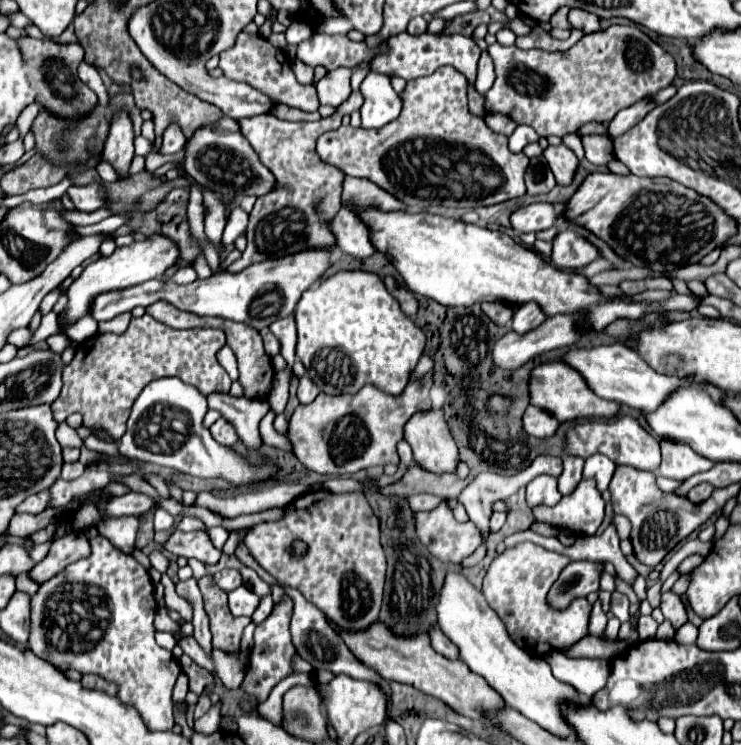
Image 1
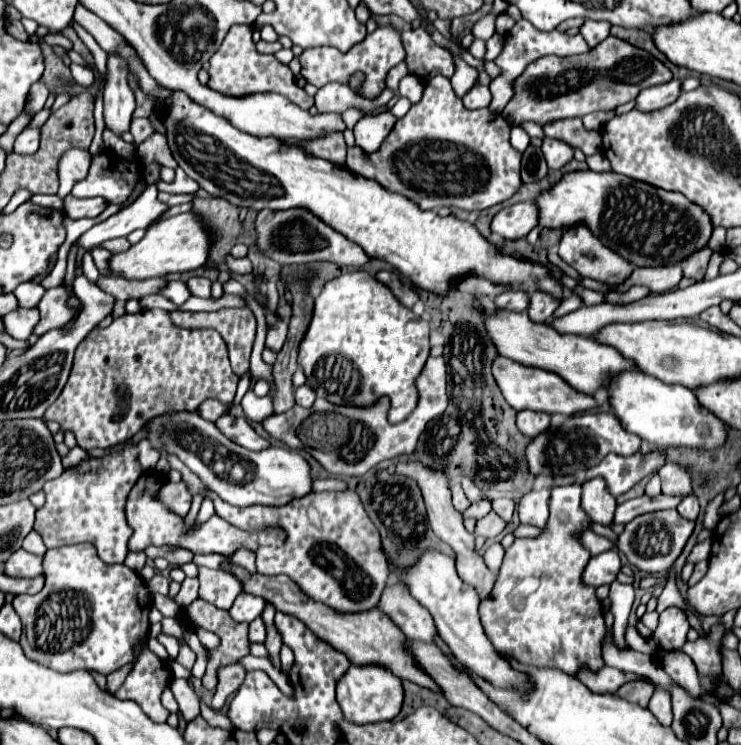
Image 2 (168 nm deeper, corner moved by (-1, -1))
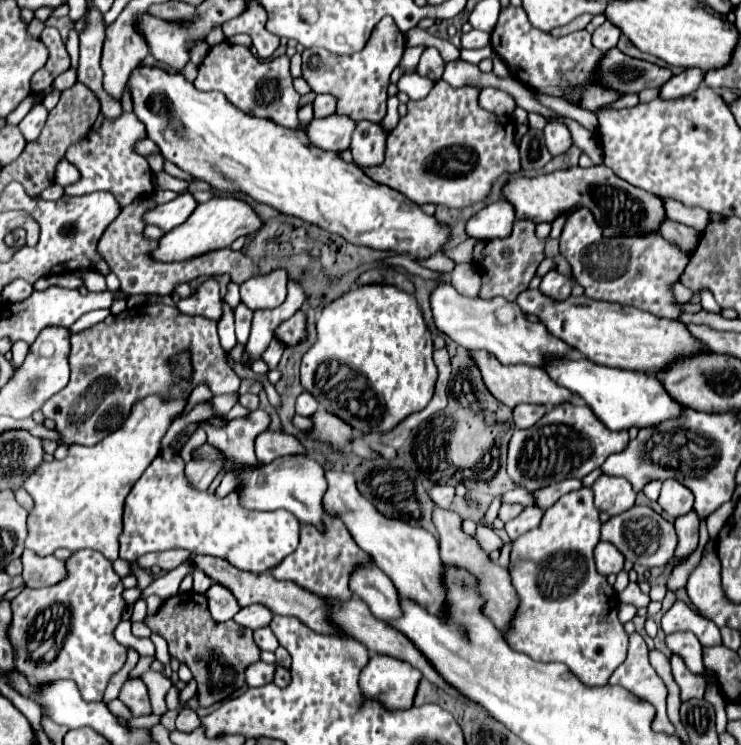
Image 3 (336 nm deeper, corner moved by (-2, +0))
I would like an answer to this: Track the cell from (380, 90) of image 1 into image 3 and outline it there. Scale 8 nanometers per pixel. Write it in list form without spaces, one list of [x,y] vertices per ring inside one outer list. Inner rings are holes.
[[[356,122],[352,134],[352,156],[356,166],[378,166],[384,160],[388,130],[380,122]]]

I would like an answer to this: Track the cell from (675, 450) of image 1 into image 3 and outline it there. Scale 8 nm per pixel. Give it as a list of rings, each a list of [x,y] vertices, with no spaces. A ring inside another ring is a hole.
[[[668,478],[668,480],[664,480],[664,484],[662,484],[662,492],[660,492],[658,504],[660,504],[672,518],[676,518],[676,516],[686,514],[688,510],[692,510],[694,494],[692,494],[684,484],[680,484],[676,478]]]

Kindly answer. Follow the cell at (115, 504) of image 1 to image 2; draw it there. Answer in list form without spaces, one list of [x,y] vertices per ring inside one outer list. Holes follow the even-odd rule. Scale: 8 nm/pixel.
[[[183,481],[165,483],[159,491],[159,499],[163,499],[163,503],[179,515],[187,515],[191,507],[191,491],[187,489],[187,483]]]

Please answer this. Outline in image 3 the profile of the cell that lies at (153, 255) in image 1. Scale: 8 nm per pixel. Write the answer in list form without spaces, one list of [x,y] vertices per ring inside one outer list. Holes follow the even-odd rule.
[[[220,196],[220,198],[212,198],[206,204],[196,206],[196,210],[188,216],[186,222],[182,222],[180,226],[172,228],[170,232],[166,232],[158,246],[150,252],[150,256],[158,262],[182,262],[182,260],[192,260],[198,258],[202,254],[220,250],[220,248],[228,248],[238,236],[244,234],[252,234],[254,230],[260,228],[260,218],[256,216],[256,212],[242,200],[232,198],[232,196]]]

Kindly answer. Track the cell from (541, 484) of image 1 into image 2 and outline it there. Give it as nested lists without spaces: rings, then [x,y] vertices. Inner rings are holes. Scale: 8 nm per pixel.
[[[533,489],[527,495],[523,495],[517,513],[521,523],[529,523],[543,529],[549,517],[549,489]]]

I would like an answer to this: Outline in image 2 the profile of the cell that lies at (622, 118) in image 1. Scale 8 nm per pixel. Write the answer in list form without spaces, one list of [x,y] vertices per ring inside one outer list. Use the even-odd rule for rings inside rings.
[[[671,79],[669,83],[663,83],[659,87],[649,87],[643,89],[637,97],[637,109],[639,111],[655,111],[655,109],[663,109],[667,105],[671,105],[677,97],[681,95],[681,81],[679,79]]]

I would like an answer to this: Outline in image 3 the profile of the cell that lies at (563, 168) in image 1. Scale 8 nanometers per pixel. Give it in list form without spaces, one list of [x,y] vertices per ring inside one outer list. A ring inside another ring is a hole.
[[[548,122],[544,128],[544,138],[546,138],[546,148],[552,156],[560,156],[572,146],[570,132],[560,122]]]

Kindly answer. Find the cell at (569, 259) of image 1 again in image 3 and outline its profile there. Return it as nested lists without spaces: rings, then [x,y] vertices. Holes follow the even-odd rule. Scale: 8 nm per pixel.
[[[574,210],[560,236],[560,254],[570,262],[576,282],[592,300],[628,304],[660,318],[676,320],[680,308],[670,294],[670,284],[678,282],[690,256],[660,238],[602,238],[600,226],[590,210]]]

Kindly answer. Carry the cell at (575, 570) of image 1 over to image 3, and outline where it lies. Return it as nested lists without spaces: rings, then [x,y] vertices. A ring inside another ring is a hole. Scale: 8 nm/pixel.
[[[598,542],[596,550],[594,550],[594,558],[596,558],[596,570],[598,570],[602,576],[622,572],[624,556],[622,556],[620,550],[618,550],[616,546],[612,546],[610,542]]]

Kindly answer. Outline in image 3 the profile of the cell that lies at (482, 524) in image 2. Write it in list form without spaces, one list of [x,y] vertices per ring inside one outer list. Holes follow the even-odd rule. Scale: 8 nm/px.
[[[502,504],[498,510],[498,520],[502,520],[506,524],[512,518],[516,518],[516,514],[520,514],[520,510],[522,510],[522,504]]]

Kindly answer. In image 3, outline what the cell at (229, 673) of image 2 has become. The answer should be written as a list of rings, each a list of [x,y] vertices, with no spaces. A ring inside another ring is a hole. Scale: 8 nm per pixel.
[[[254,662],[244,670],[246,676],[246,684],[248,686],[262,686],[272,682],[274,678],[274,664],[266,664],[266,662]]]

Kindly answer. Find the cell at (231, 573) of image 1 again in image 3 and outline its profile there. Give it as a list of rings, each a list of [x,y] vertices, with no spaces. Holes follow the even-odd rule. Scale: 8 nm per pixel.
[[[212,582],[212,586],[208,588],[208,592],[206,592],[204,596],[208,598],[210,614],[212,614],[212,618],[214,618],[216,622],[218,622],[218,620],[220,620],[220,622],[226,622],[226,620],[234,618],[234,614],[240,610],[234,594],[232,594],[226,586],[222,586],[222,584],[218,584],[218,582]]]

